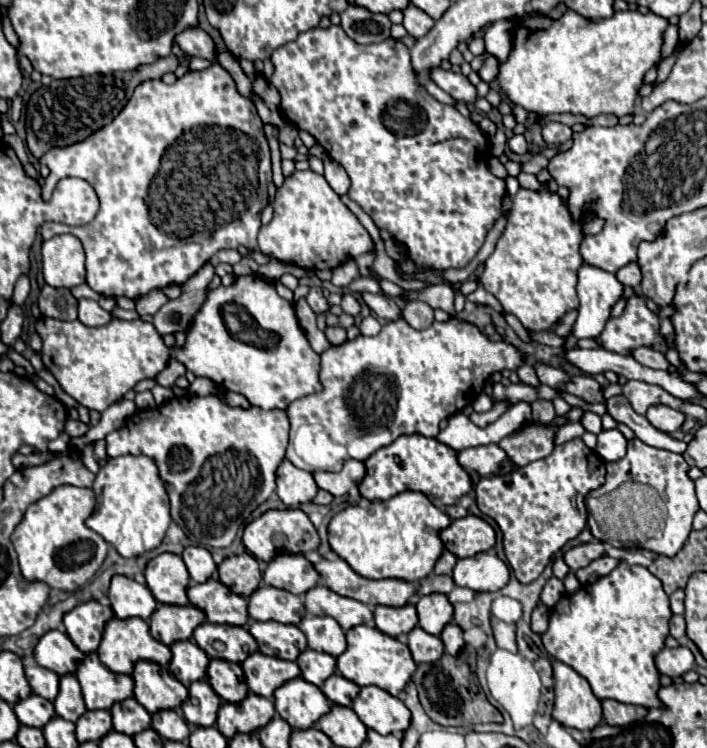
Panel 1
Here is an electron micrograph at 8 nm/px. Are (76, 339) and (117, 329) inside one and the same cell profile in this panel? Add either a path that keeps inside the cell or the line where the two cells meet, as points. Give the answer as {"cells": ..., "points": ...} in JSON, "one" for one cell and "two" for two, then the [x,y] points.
{"cells":"one","points":[[76,347],[102,360]]}

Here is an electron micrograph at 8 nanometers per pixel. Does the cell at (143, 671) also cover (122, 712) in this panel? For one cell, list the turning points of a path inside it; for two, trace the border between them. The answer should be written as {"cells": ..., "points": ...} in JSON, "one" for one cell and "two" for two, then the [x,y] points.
{"cells":"two","points":[[134,697],[151,714]]}

